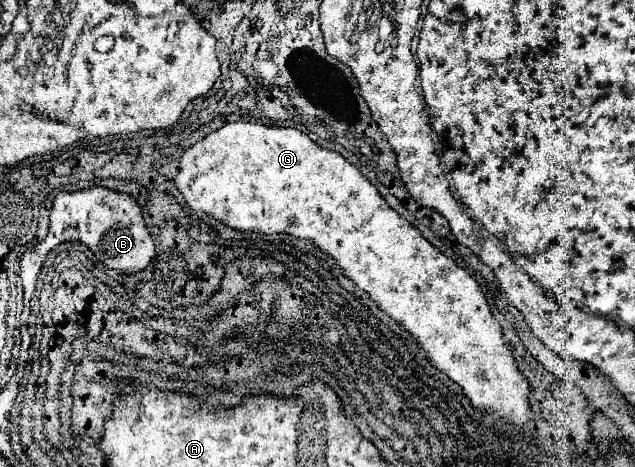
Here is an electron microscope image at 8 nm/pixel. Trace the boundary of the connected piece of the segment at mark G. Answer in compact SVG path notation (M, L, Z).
M237 121L237 123L225 123L219 131L207 135L203 141L199 141L197 145L189 147L181 161L179 161L179 175L173 179L177 189L183 193L185 201L189 203L189 209L193 211L203 211L207 215L213 215L215 219L223 221L225 225L233 227L233 229L239 229L239 231L259 231L259 233L289 233L293 237L303 237L311 243L315 243L319 249L323 249L325 253L329 253L345 271L345 275L349 275L355 285L359 289L363 289L365 293L371 295L371 299L375 303L379 303L379 307L389 313L395 321L399 321L407 331L411 331L411 335L419 341L419 345L423 347L423 351L427 353L429 361L441 369L443 373L447 373L449 379L453 379L461 389L463 393L471 399L471 403L477 407L477 409L487 409L487 411L493 411L501 417L507 417L509 421L513 423L527 423L527 419L533 419L531 411L529 411L529 401L527 401L527 395L529 395L529 383L519 375L517 367L515 367L515 361L511 357L511 351L507 349L507 343L503 341L503 333L501 333L501 327L499 323L493 319L491 311L489 311L489 305L487 305L487 299L485 295L479 291L479 285L477 281L461 267L455 265L455 261L447 255L443 255L441 251L437 251L421 233L417 227L413 227L411 223L407 223L397 211L393 211L387 201L379 195L379 191L371 185L371 181L355 167L351 165L345 157L341 157L337 151L331 151L331 149L325 149L325 147L319 147L317 143L313 143L303 131L299 129L283 129L283 127L271 127L271 125L263 125L263 123L245 123L245 121Z

